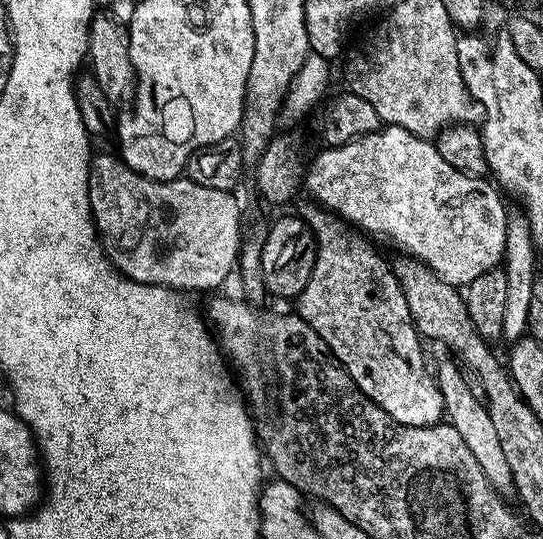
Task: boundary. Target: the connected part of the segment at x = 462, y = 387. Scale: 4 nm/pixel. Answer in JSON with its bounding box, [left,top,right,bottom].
[435,358,512,491]

